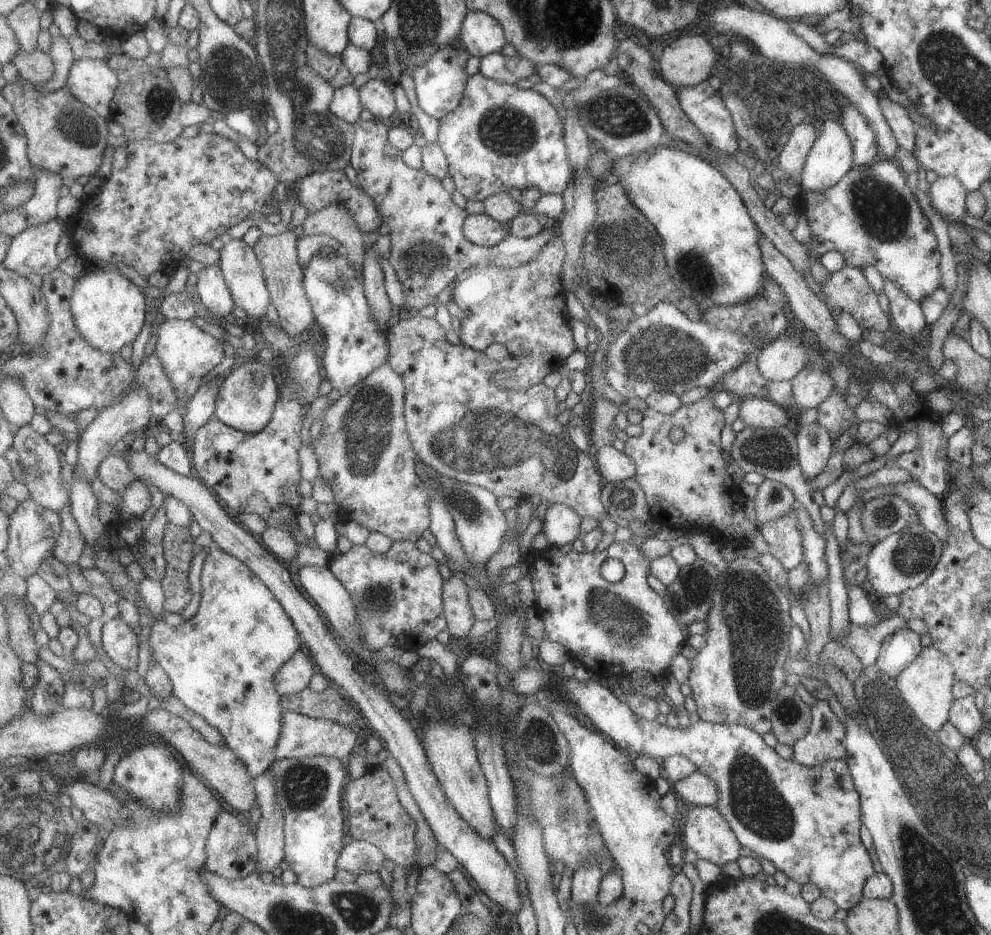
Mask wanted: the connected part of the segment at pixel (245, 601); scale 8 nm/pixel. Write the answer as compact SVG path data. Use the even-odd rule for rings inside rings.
M213 545L210 553L204 560L204 566L201 573L201 603L197 614L189 620L183 621L180 625L171 626L167 622L157 621L151 628L149 643L152 648L153 658L159 661L159 664L163 667L163 670L169 674L169 678L172 680L174 695L182 700L191 710L201 714L203 718L206 718L213 726L216 726L221 734L225 737L226 745L231 747L235 754L247 766L249 774L252 779L256 779L257 776L265 774L269 771L272 764L278 759L275 754L277 750L277 744L279 738L281 738L281 732L283 729L283 705L282 705L282 694L279 694L277 690L276 674L281 670L282 666L285 666L301 648L301 644L304 643L300 630L297 630L296 623L293 622L291 616L280 599L273 594L272 590L243 562L240 558L225 552L221 547Z

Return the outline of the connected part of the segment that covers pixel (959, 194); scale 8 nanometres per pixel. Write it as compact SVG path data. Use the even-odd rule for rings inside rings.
M955 176L937 177L930 185L931 205L947 220L962 220L966 214L966 190Z

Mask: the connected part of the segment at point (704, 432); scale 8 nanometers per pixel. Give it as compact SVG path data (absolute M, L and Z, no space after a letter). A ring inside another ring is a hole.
M711 393L695 402L681 404L671 414L661 414L651 408L645 409L642 414L641 434L627 438L622 451L635 464L634 479L643 489L651 520L658 522L662 527L673 527L683 532L689 529L707 531L715 541L721 542L722 547L727 546L729 542L735 544L735 548L749 547L758 527L745 517L743 512L746 498L725 470L719 445L719 432L724 425L723 412L713 406ZM673 427L683 430L684 436L681 440L672 442L669 439L669 431Z

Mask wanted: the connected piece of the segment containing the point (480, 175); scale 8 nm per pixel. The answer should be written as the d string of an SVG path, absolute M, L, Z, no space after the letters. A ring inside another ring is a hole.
M479 70L468 80L465 96L457 110L450 112L440 121L438 143L449 159L450 176L455 190L467 201L484 202L494 194L509 192L511 188L523 191L523 188L529 186L539 188L543 195L563 195L571 180L575 178L565 140L566 121L563 122L557 108L535 90L487 78Z

